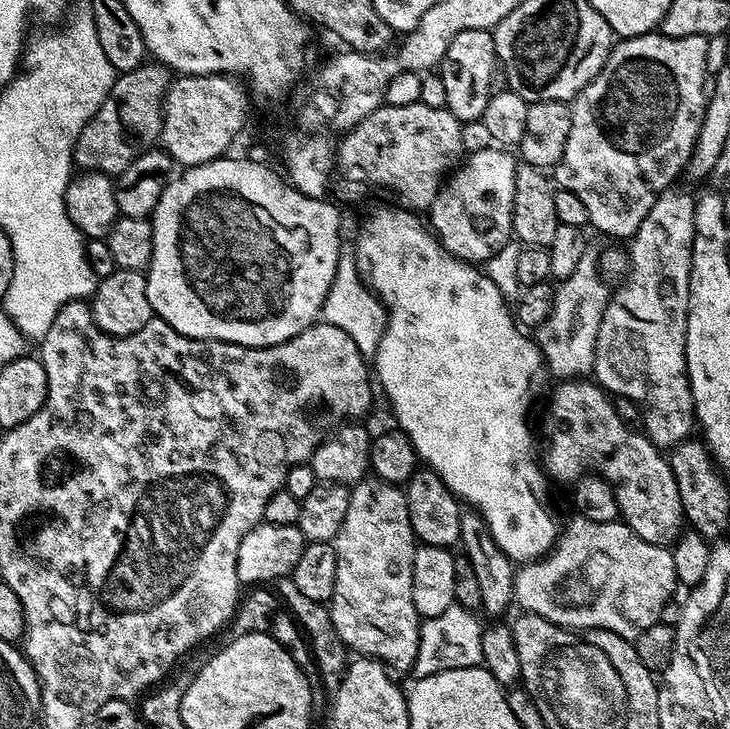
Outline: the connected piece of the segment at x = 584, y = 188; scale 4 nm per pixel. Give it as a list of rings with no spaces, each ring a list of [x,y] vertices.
[[[659,30],[647,32],[644,36],[629,36],[621,39],[613,47],[608,55],[608,61],[602,66],[602,70],[591,82],[576,95],[576,99],[571,101],[572,121],[570,122],[570,138],[566,138],[566,150],[560,163],[554,169],[554,180],[560,188],[570,190],[570,194],[578,194],[578,199],[586,206],[588,223],[594,229],[597,228],[604,236],[617,236],[618,239],[627,241],[635,236],[642,226],[646,214],[650,214],[650,206],[654,206],[663,192],[673,187],[677,183],[676,175],[683,173],[688,166],[688,160],[692,156],[692,151],[696,145],[698,134],[702,130],[704,121],[704,106],[706,103],[706,82],[708,76],[706,70],[706,46],[708,37],[687,36],[686,38],[670,38]]]

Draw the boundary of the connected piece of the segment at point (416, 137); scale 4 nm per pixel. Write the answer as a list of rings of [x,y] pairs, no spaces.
[[[419,102],[385,103],[339,137],[340,148],[338,144],[334,152],[334,172],[337,177],[340,175],[340,181],[337,184],[335,181],[334,192],[336,188],[337,194],[344,200],[360,200],[367,194],[368,188],[389,188],[403,207],[409,210],[431,209],[434,198],[465,155],[461,125],[462,121],[454,118],[448,108],[435,108]]]

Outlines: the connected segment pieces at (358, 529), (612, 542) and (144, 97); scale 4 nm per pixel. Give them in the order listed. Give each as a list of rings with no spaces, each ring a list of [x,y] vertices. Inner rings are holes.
[[[365,478],[351,485],[350,491],[350,510],[346,510],[342,530],[338,530],[334,541],[338,558],[338,574],[330,601],[334,630],[338,630],[338,638],[353,653],[381,660],[393,673],[411,673],[416,666],[422,618],[416,613],[412,597],[412,563],[418,541],[410,526],[404,488],[385,480]]]
[[[575,519],[565,528],[563,525],[562,535],[547,556],[525,563],[517,571],[515,603],[521,604],[524,612],[533,612],[558,626],[571,628],[573,632],[613,632],[624,640],[635,642],[644,632],[661,623],[662,610],[673,599],[672,591],[678,588],[671,551],[663,544],[646,542],[623,522]]]
[[[145,62],[133,71],[121,73],[106,93],[100,109],[90,118],[90,122],[86,122],[86,126],[82,126],[72,151],[73,165],[86,172],[100,172],[103,176],[120,176],[136,156],[149,151],[159,141],[164,121],[164,96],[171,81],[171,71],[158,62]]]

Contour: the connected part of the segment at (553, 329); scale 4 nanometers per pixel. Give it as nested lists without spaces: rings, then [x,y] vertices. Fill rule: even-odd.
[[[588,250],[582,254],[574,272],[559,281],[550,318],[534,330],[534,339],[544,356],[547,371],[560,376],[556,378],[561,381],[587,377],[596,367],[596,339],[608,305],[610,287],[602,275],[601,257],[593,252]]]

